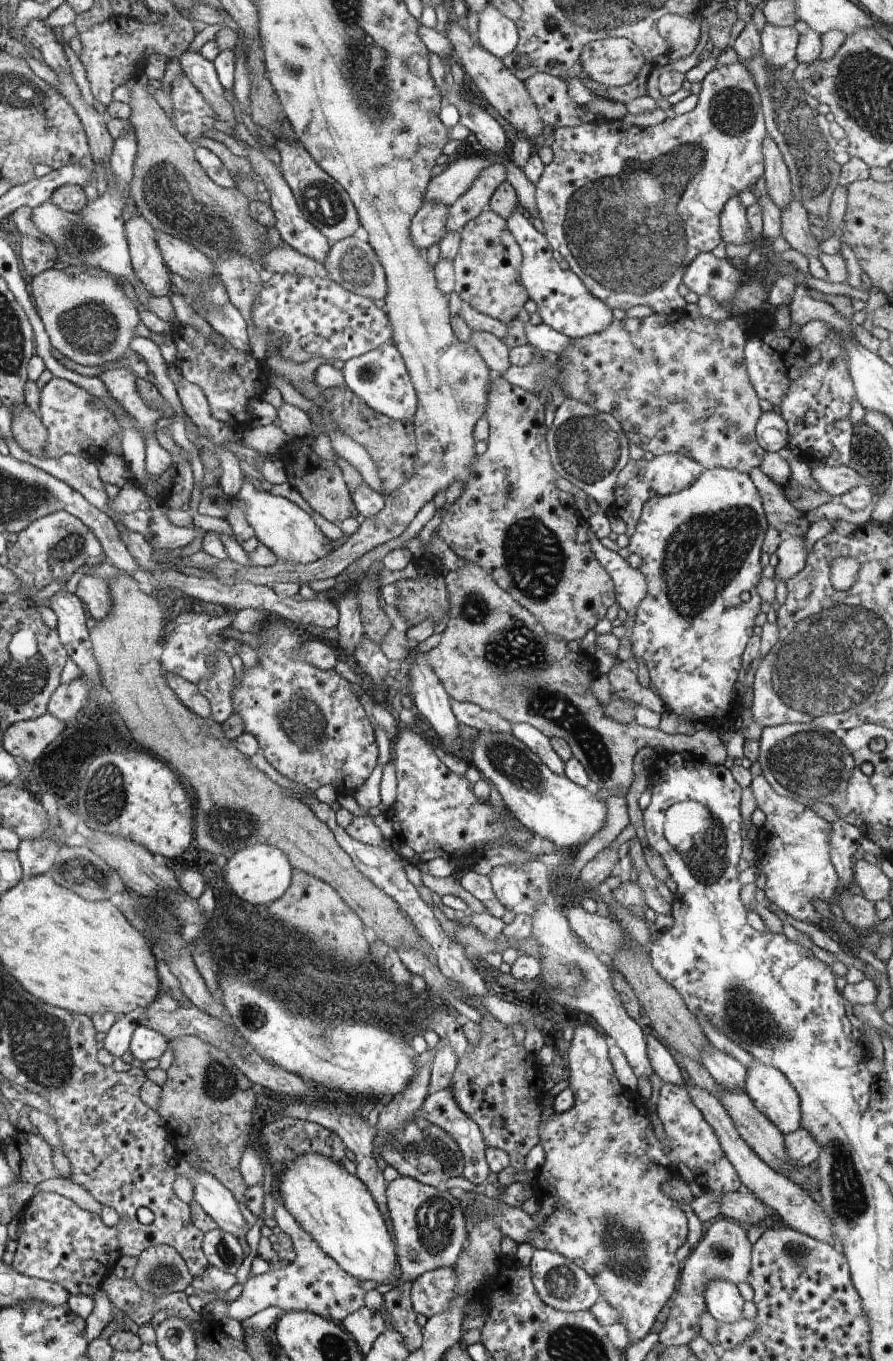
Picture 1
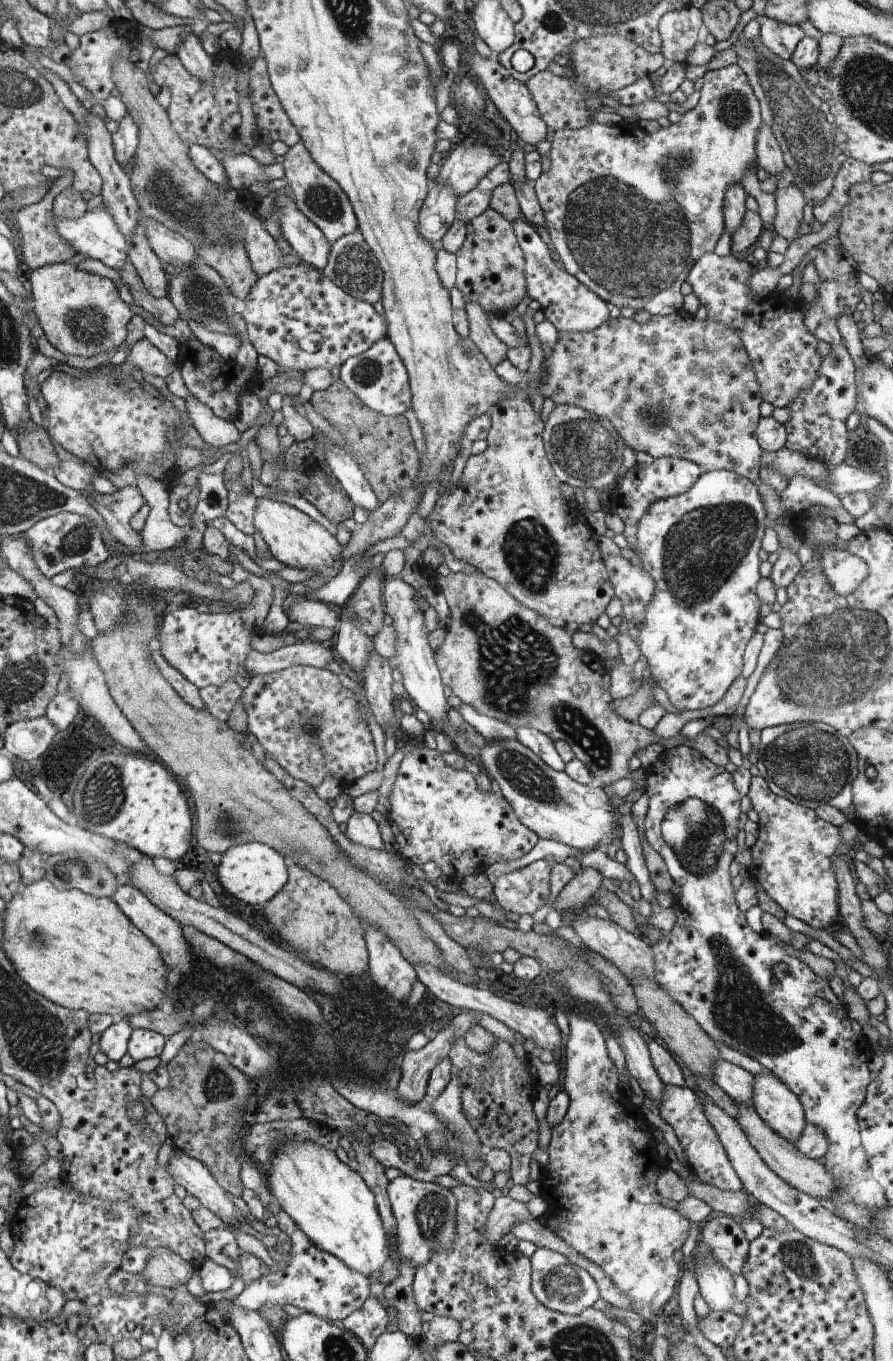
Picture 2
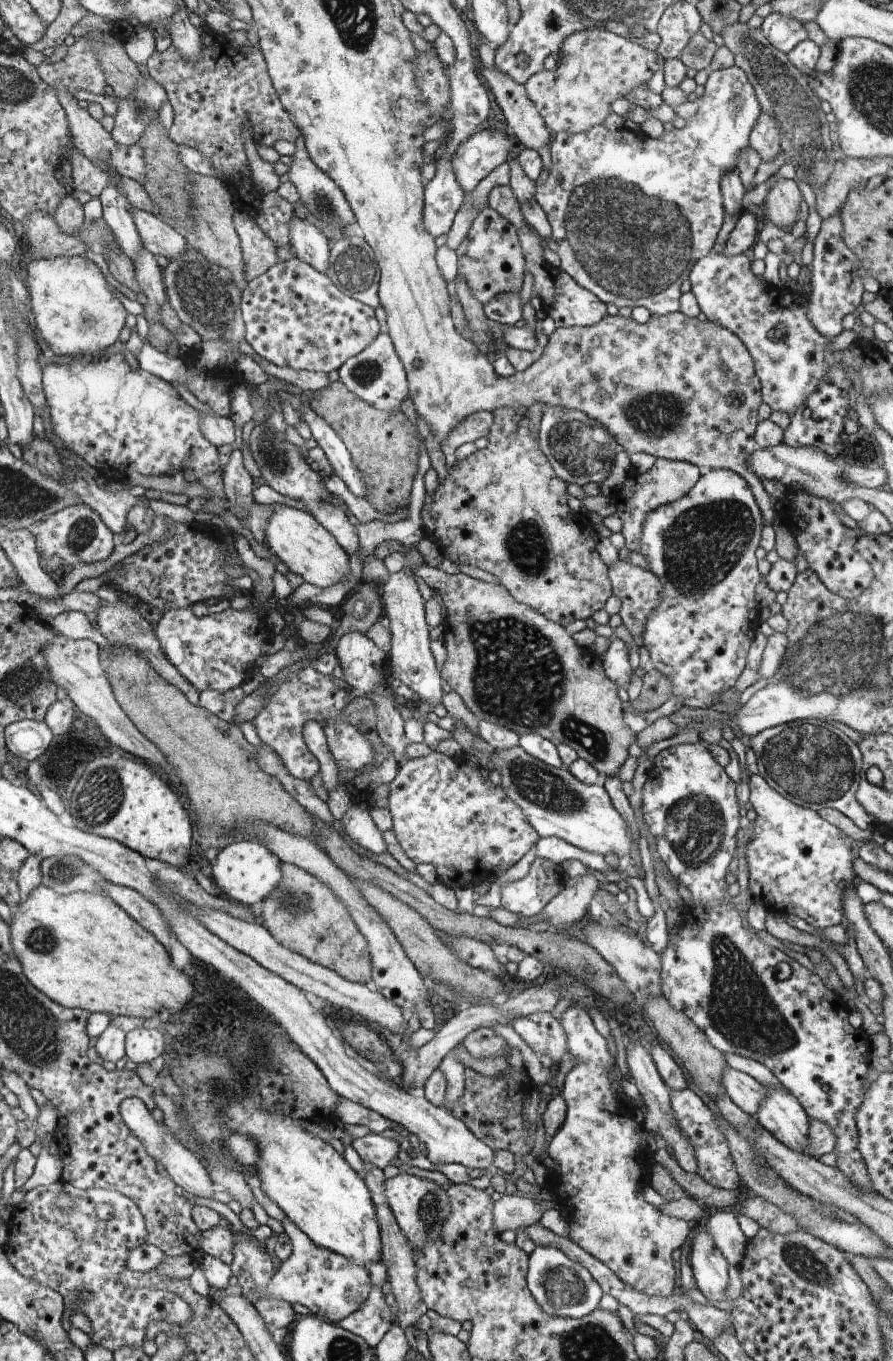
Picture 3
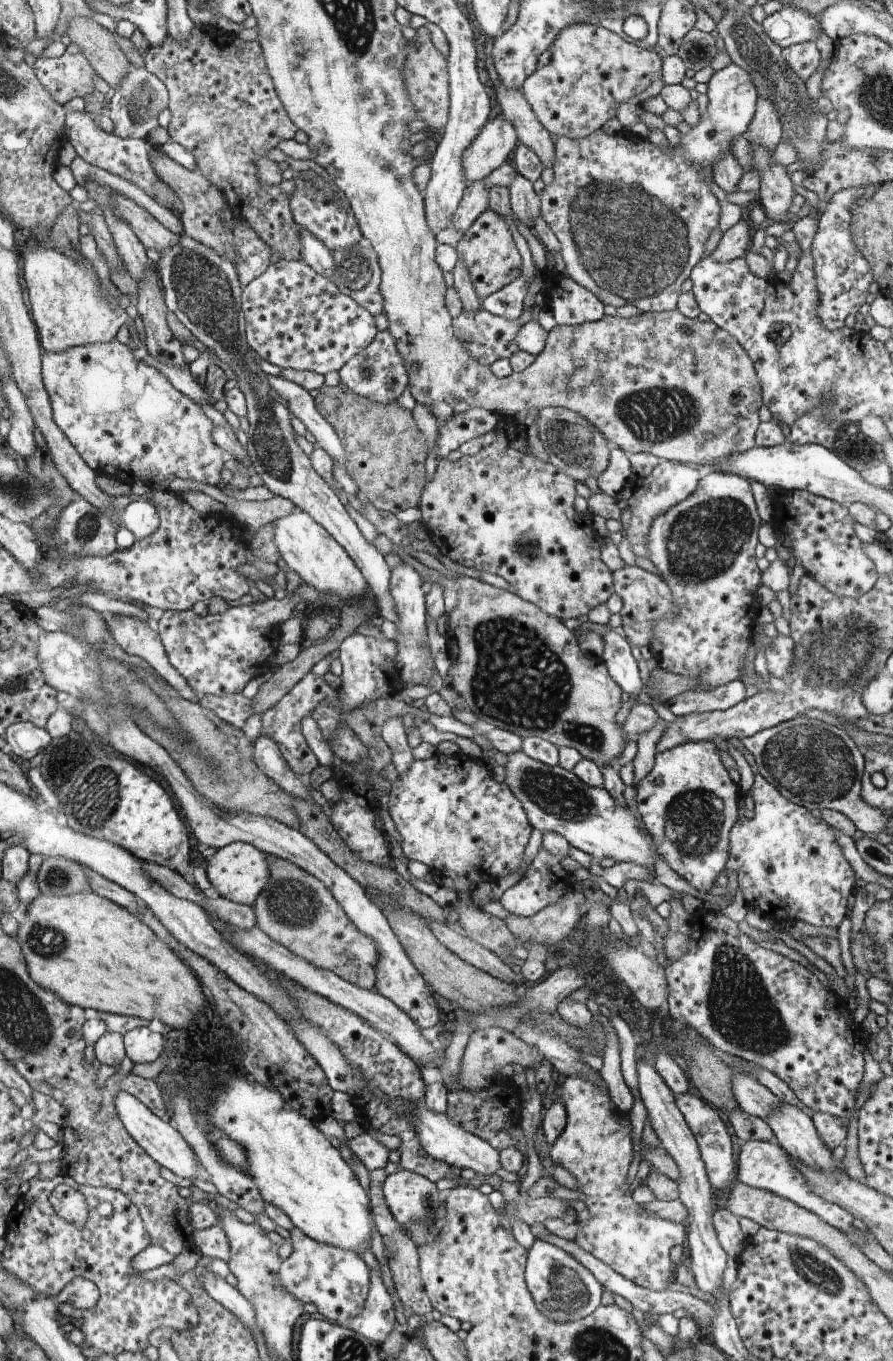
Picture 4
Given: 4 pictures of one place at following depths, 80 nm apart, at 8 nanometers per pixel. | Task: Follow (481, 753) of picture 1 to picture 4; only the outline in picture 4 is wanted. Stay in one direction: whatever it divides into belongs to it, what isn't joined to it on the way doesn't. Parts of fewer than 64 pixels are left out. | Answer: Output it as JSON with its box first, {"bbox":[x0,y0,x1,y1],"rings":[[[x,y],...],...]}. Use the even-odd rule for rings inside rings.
{"bbox":[505,751,660,866],"rings":[[[524,751],[508,755],[505,783],[521,800],[529,821],[540,832],[561,834],[571,846],[594,859],[614,858],[615,862],[654,866],[660,856],[655,840],[644,833],[628,806],[619,803],[603,786],[591,787],[572,771],[559,764],[555,767],[530,758]]]}

